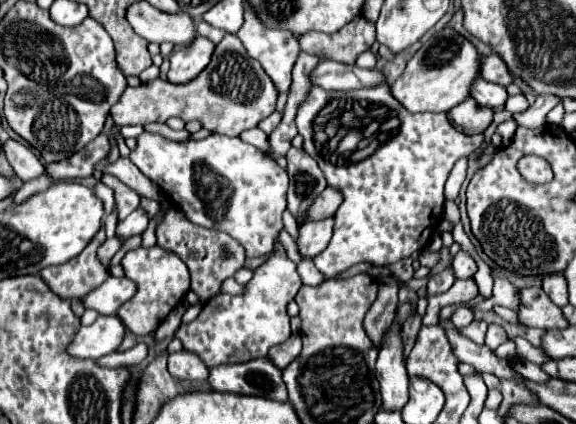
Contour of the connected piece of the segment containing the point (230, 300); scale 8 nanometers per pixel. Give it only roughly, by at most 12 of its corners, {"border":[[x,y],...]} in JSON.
{"border":[[276,241],[244,295],[208,299],[176,337],[208,369],[290,337],[302,281]]}

